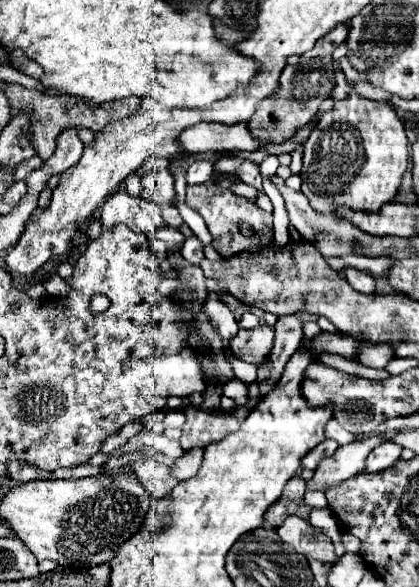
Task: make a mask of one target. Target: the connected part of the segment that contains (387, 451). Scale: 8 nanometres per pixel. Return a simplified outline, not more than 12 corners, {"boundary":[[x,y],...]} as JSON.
{"boundary":[[386,440],[366,458],[368,472],[392,466],[402,446]]}

